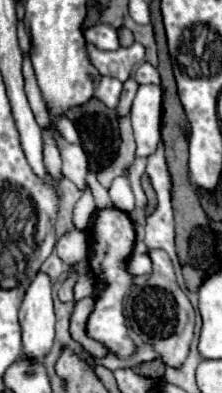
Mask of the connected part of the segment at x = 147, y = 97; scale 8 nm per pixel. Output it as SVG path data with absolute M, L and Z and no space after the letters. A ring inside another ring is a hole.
M139 86L131 106L131 122L137 140L137 156L155 154L161 142L161 88Z

